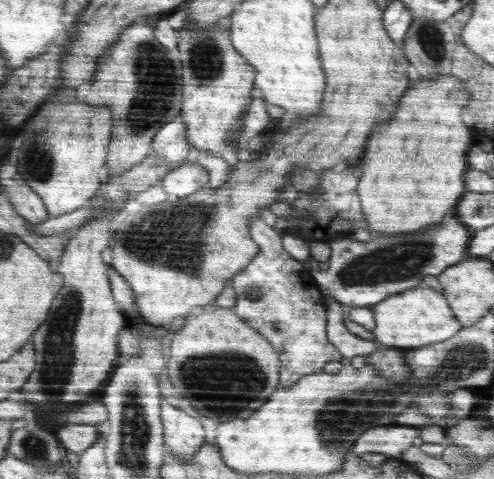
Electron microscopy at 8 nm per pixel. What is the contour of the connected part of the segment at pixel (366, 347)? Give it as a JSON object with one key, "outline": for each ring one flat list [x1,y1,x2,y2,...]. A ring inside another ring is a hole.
{"outline":[[326,295,326,301,332,302,332,308,329,315,329,342,337,348,339,352,346,355,346,358,354,356,366,356,378,350,380,347,375,341,368,341,349,332,345,328,343,307,338,302,333,302,334,297]]}

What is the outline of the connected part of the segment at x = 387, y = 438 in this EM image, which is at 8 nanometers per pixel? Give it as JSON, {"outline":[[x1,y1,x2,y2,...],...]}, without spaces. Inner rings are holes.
{"outline":[[398,424,374,427,358,437,358,444,354,444,352,454,360,456,365,453,377,453,388,458,400,458,412,446,412,440,421,431,412,426]]}

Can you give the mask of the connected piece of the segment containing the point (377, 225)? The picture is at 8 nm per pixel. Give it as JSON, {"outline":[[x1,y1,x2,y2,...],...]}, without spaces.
{"outline":[[454,76,422,80,416,84,416,88,406,92,402,102,398,102,392,120,374,130,374,138,370,138,370,150,366,150,362,166,364,174,357,184,361,209,372,232,380,236,418,232,430,226,438,226,444,216,454,211,454,204,464,194,466,150,470,148,470,132,460,118,464,104,466,94,460,90,460,82]]}

